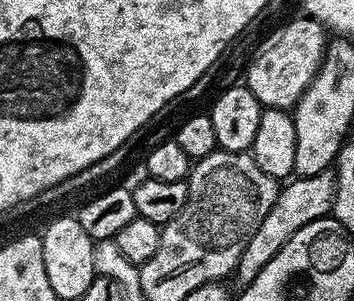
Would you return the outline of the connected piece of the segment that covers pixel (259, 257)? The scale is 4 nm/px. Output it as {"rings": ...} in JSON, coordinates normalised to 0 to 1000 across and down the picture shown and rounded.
{"rings":[[[935,558],[904,578],[816,598],[780,651],[774,688],[763,688],[757,711],[734,734],[734,751],[686,804],[689,831],[667,880],[667,920],[678,940],[715,934],[751,887],[751,874],[763,874],[768,850],[825,791],[831,767],[864,754],[864,741],[887,741],[901,721],[929,718],[941,704],[946,668],[949,578]]]}

